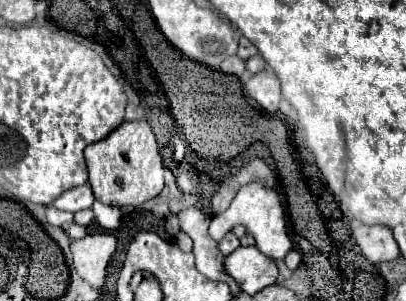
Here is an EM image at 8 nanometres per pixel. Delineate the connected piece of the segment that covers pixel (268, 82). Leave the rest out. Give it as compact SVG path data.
M261 71L253 75L245 83L245 93L249 93L251 99L255 99L263 109L271 113L277 111L279 101L281 101L281 85L273 71Z

